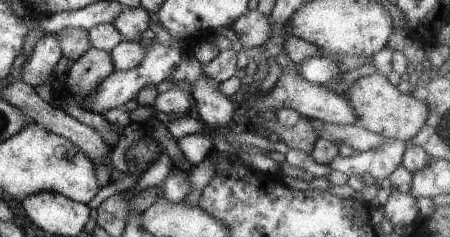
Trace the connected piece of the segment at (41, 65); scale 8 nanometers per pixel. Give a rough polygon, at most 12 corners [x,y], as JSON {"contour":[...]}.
{"contour":[[43,35],[22,67],[22,82],[54,80],[60,41]]}

